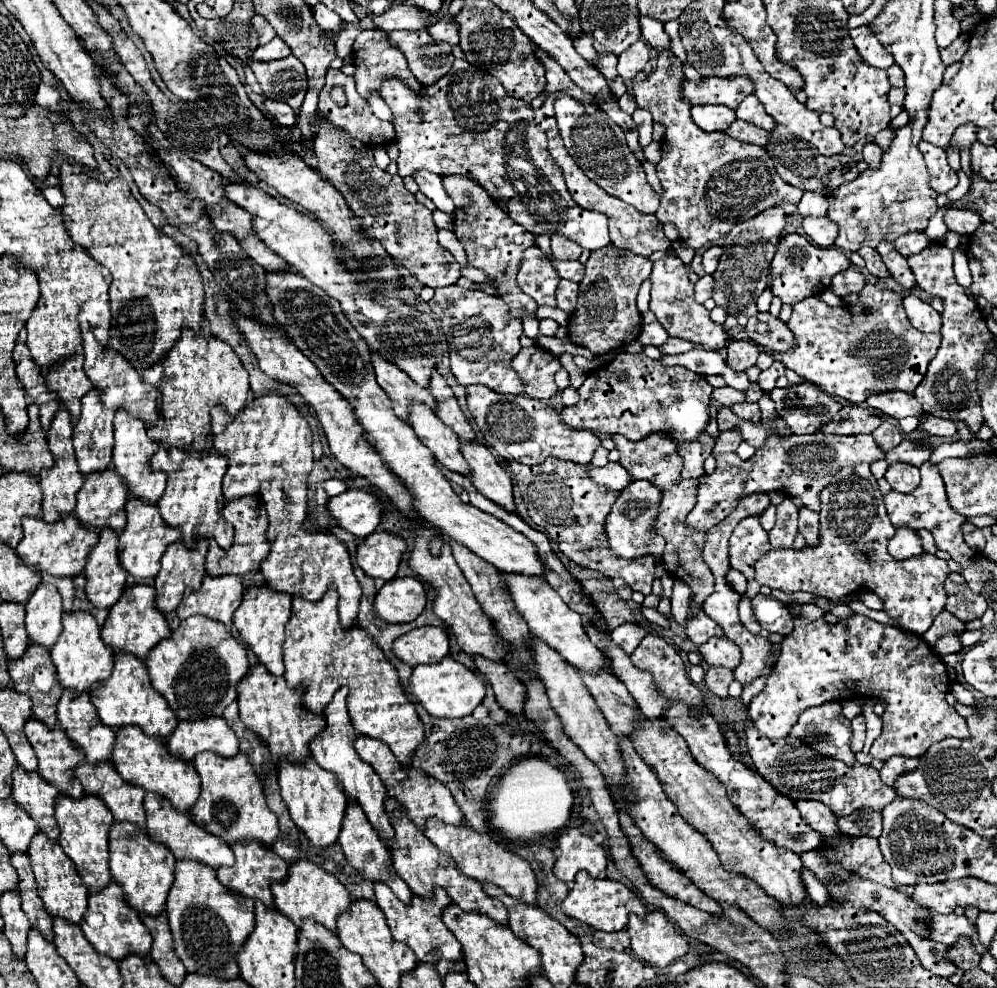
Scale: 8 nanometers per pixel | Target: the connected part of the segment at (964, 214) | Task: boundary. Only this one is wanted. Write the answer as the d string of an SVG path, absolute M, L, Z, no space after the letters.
M953 209L945 211L945 225L949 231L957 235L971 235L981 225L981 217L969 209Z

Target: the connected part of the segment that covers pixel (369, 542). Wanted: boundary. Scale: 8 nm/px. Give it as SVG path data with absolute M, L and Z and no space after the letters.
M375 531L357 547L357 563L369 577L391 581L399 571L405 551L407 543L403 537L387 531Z

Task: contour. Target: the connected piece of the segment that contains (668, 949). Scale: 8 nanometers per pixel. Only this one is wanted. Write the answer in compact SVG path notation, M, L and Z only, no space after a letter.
M653 911L645 917L629 915L627 933L635 955L653 967L667 967L689 951L687 939L661 911Z

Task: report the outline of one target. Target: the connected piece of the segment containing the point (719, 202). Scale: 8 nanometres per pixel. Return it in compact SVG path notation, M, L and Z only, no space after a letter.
M663 51L659 55L657 69L645 81L641 81L641 83L633 81L633 95L635 95L637 105L643 109L649 109L653 115L653 121L663 123L667 129L663 147L661 147L663 157L657 163L657 175L659 175L659 181L663 187L661 205L655 213L657 219L661 223L675 223L683 243L693 249L701 249L701 247L707 247L711 241L727 235L739 221L751 219L773 205L783 207L787 215L795 213L803 191L797 187L791 187L777 175L773 161L769 159L769 155L763 147L745 145L737 139L727 137L725 133L707 133L707 131L699 129L689 115L689 105L681 99L681 81L683 81L681 61L669 51Z

